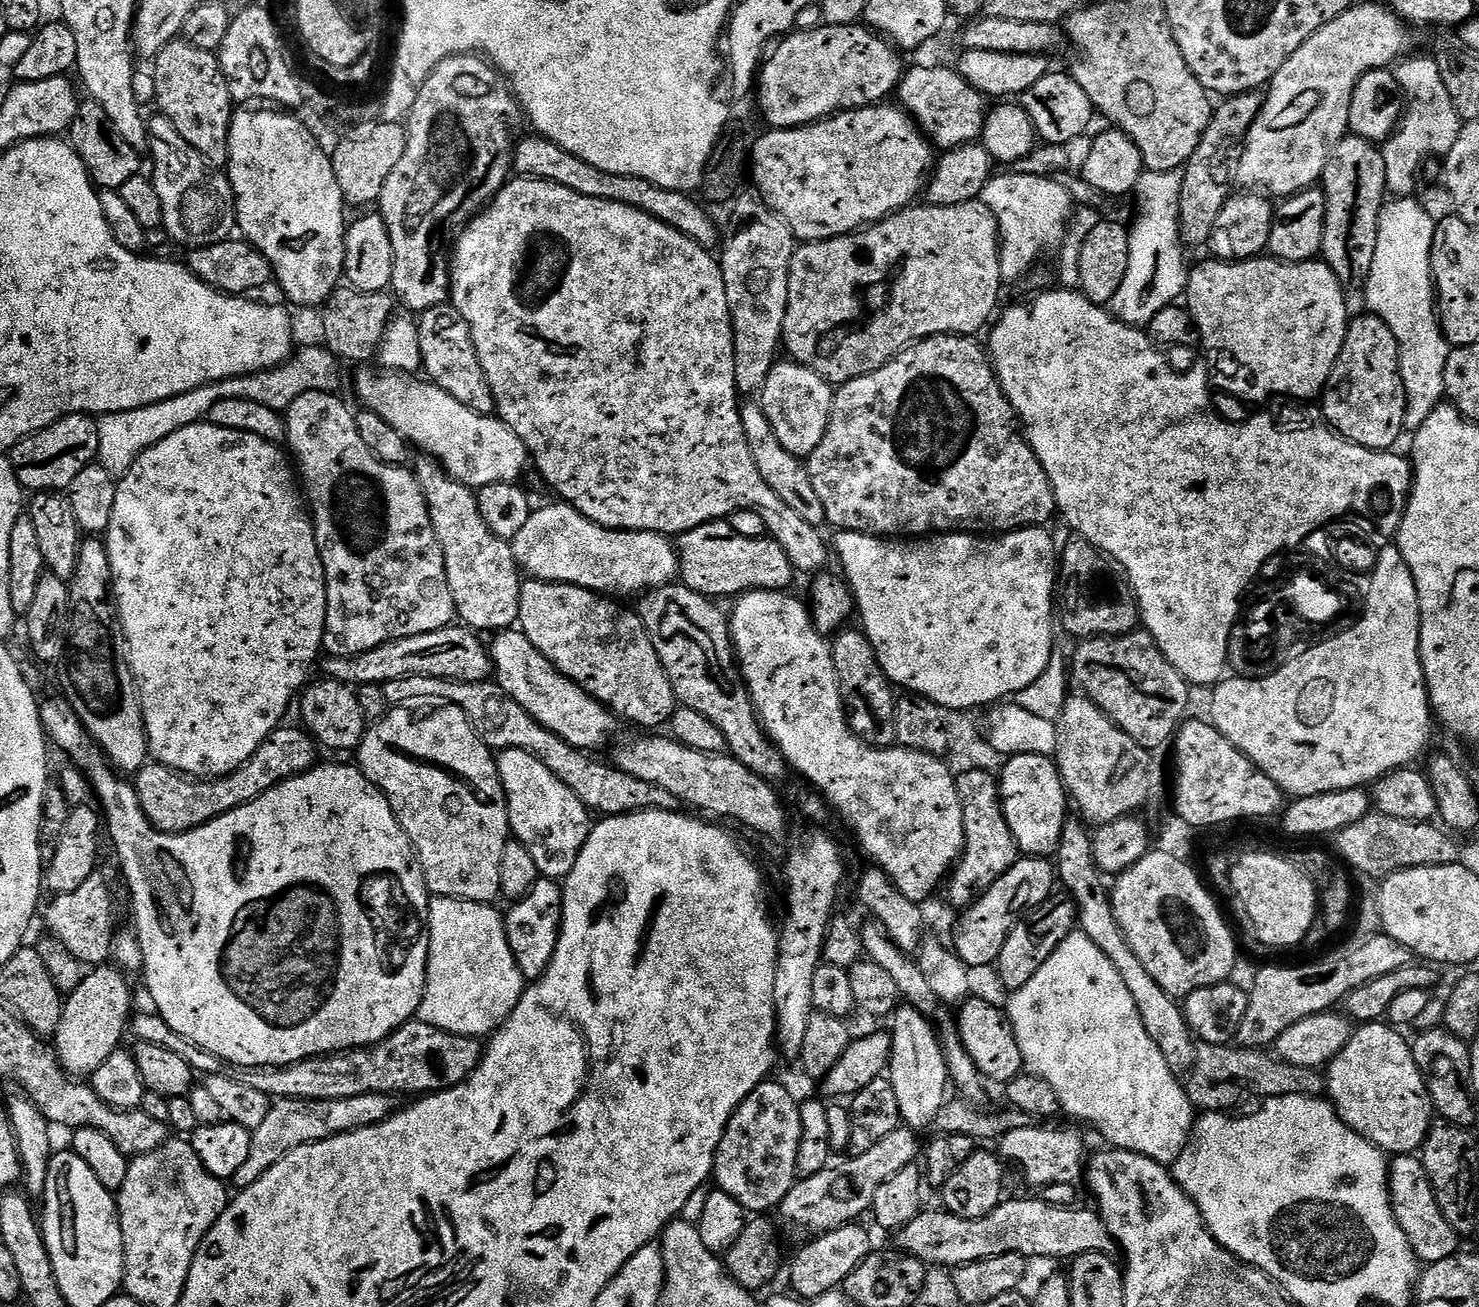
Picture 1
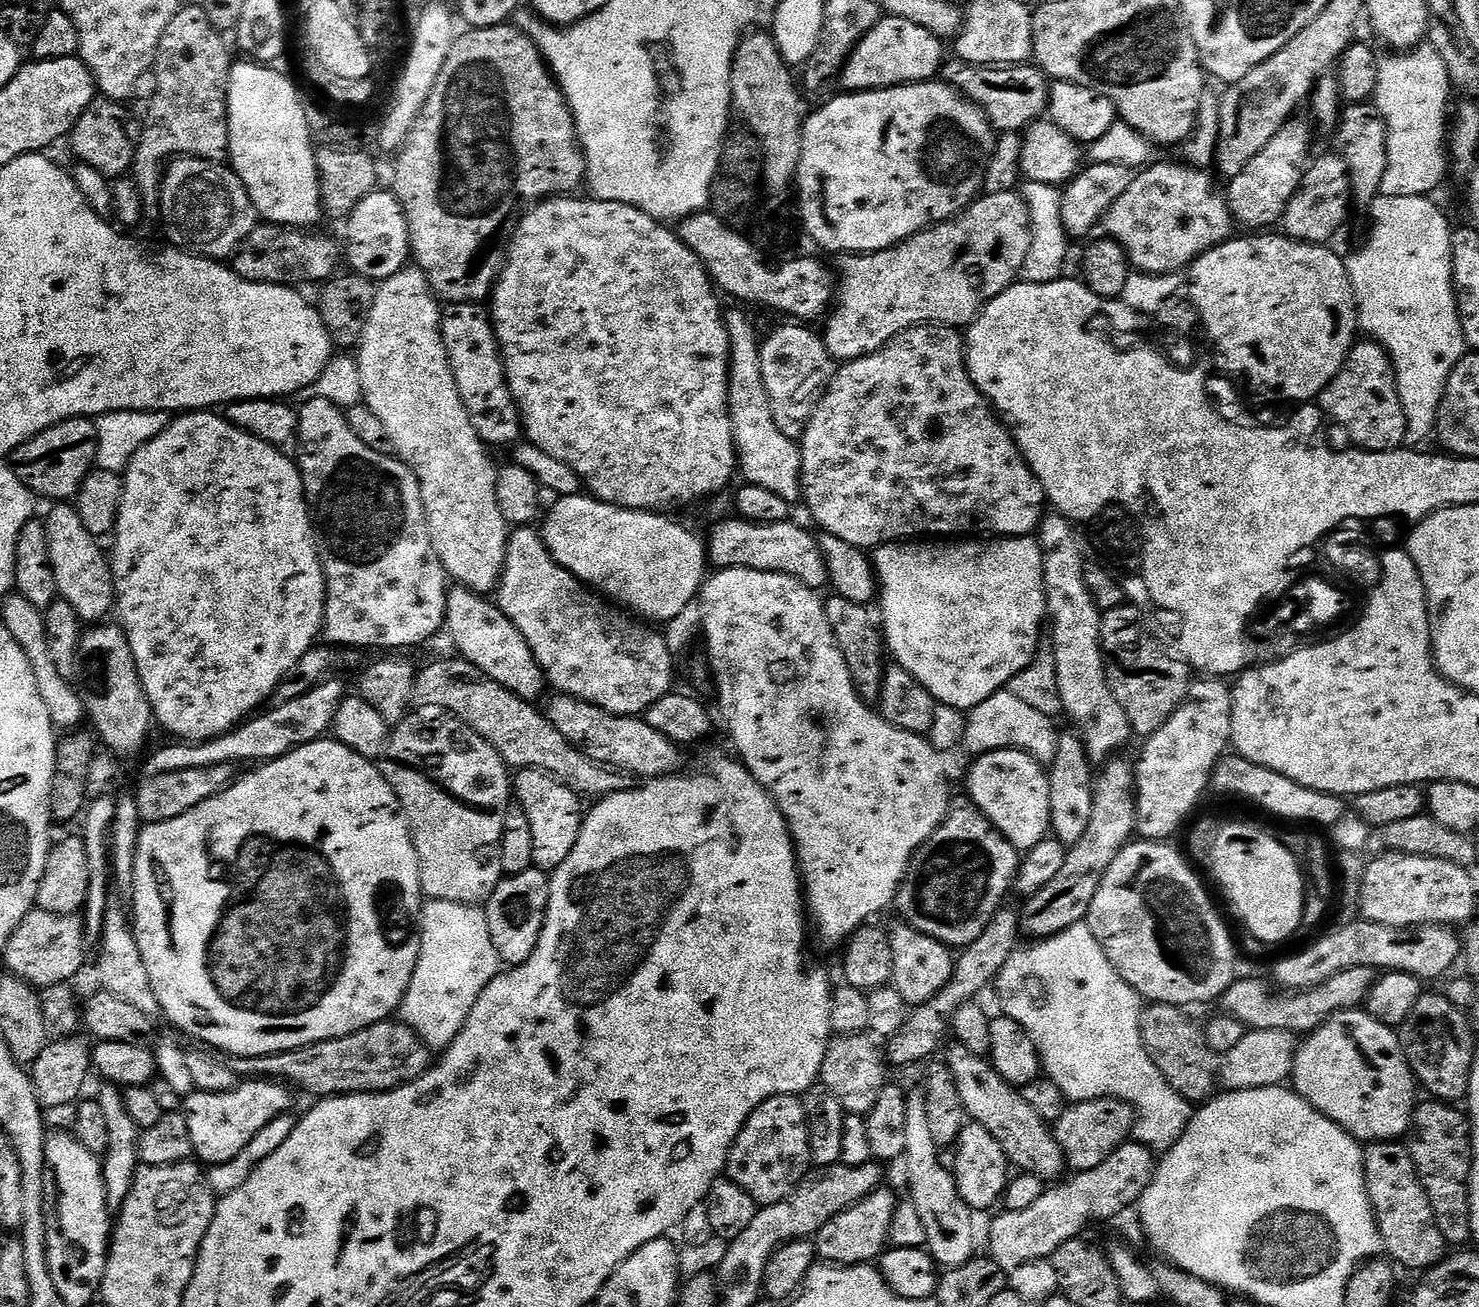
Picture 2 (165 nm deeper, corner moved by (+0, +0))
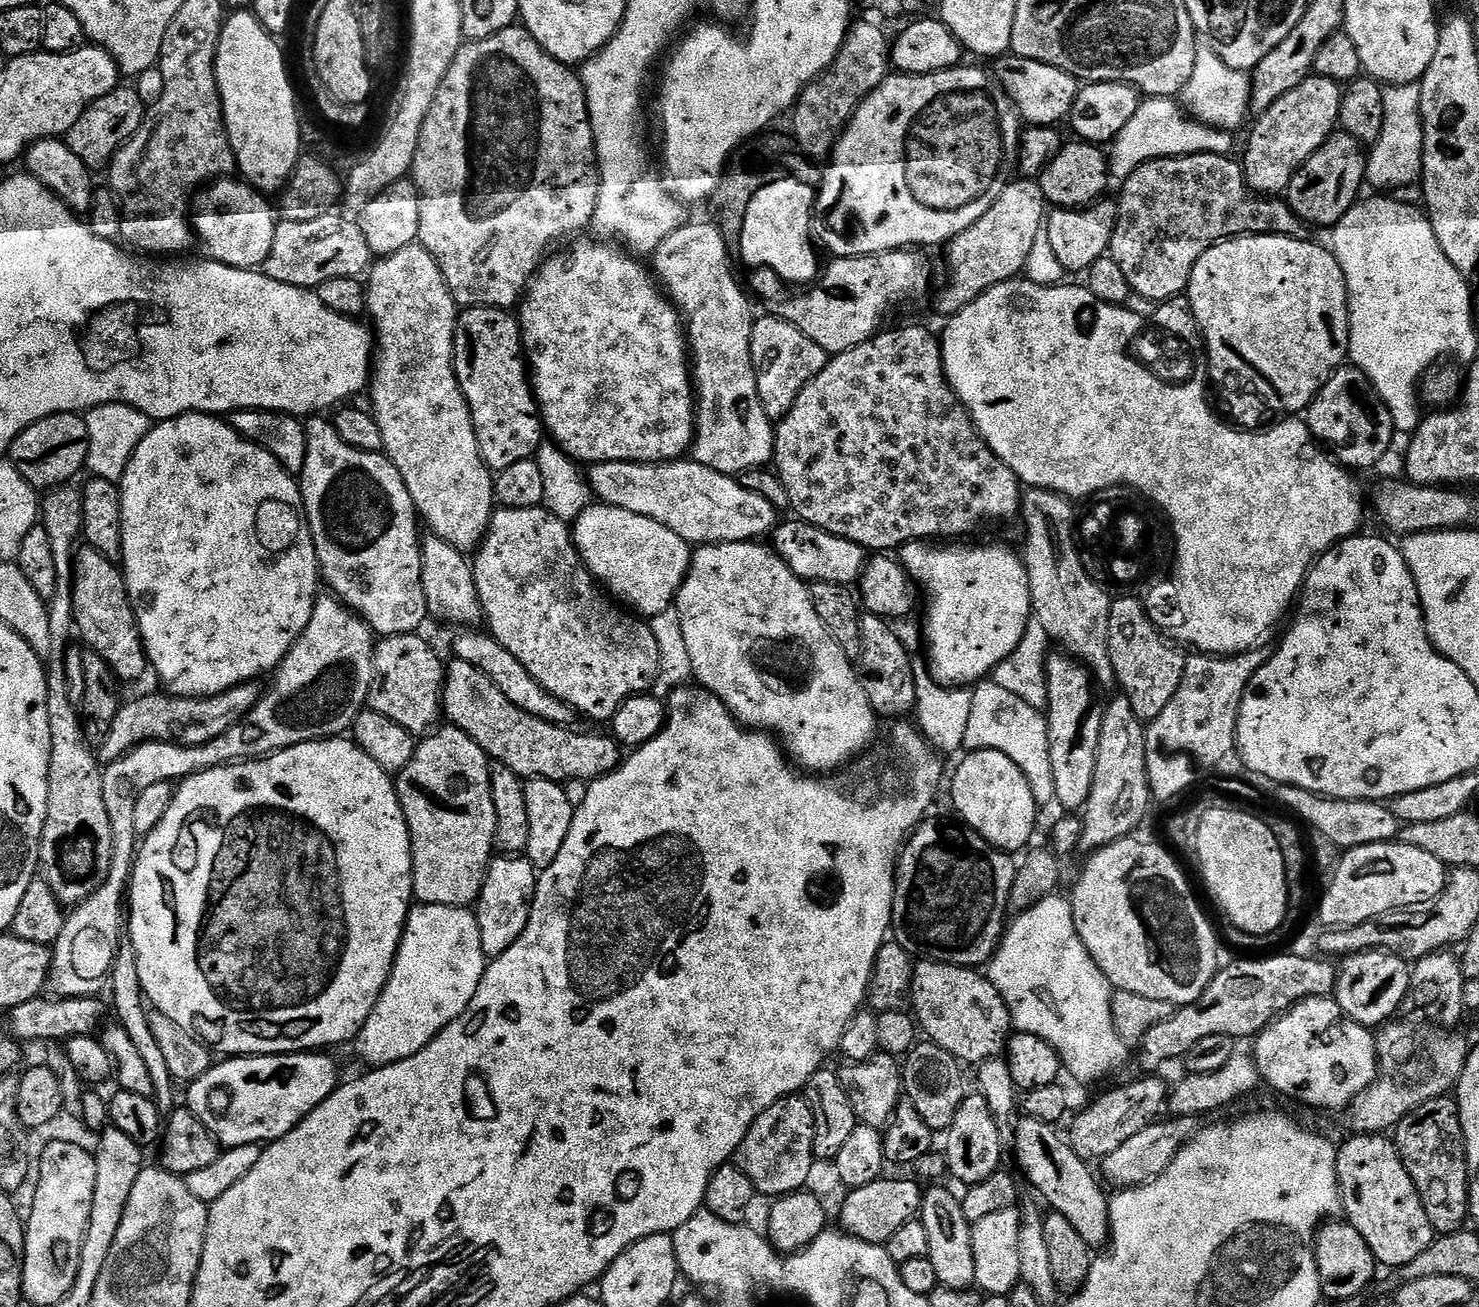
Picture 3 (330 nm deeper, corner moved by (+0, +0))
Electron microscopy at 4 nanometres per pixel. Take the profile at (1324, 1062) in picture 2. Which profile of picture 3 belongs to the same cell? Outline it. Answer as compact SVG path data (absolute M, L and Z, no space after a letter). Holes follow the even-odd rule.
M1315 996L1304 1000L1282 1016L1276 1017L1268 1027L1255 1037L1254 1055L1260 1070L1260 1079L1276 1092L1305 1104L1308 1108L1321 1108L1324 1112L1340 1112L1352 1104L1376 1081L1378 1061L1376 1058L1376 1037L1373 1029L1349 1020L1339 1011L1335 999Z

